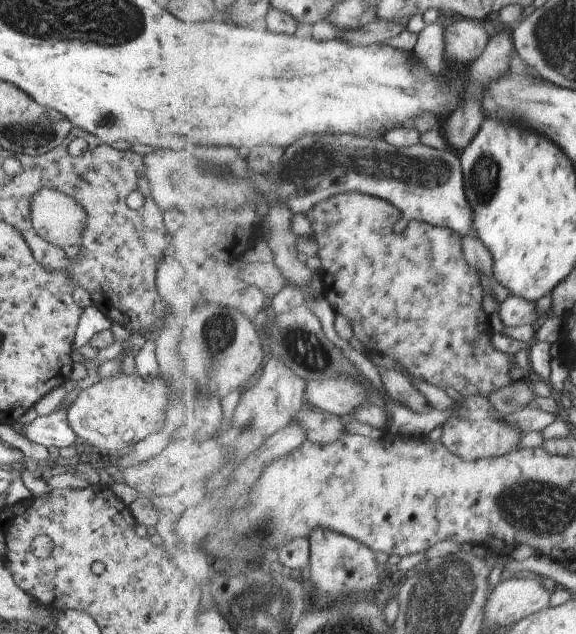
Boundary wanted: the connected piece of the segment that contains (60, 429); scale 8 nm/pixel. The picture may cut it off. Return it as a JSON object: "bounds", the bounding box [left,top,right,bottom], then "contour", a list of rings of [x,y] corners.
{"bounds":[19,404,79,449],"contour":[[[60,404],[51,414],[47,416],[36,416],[30,423],[20,425],[19,434],[22,437],[26,437],[30,443],[43,445],[46,449],[50,449],[51,447],[66,447],[72,445],[72,443],[78,445],[79,440],[72,429],[70,429],[65,415],[68,408],[69,406]]]}

